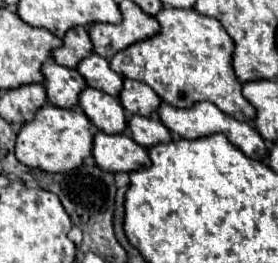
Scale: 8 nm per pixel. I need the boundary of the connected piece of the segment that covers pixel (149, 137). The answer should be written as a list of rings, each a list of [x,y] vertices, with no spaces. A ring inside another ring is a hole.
[[[134,115],[128,121],[128,129],[132,133],[132,139],[142,145],[142,147],[152,147],[158,143],[168,143],[172,141],[170,131],[164,127],[164,123],[158,117],[140,117]]]

